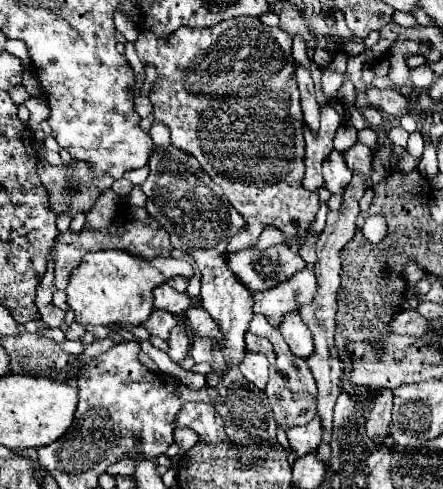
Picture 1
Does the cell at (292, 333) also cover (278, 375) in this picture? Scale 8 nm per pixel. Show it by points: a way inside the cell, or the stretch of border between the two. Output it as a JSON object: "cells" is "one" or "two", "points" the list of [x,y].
{"cells":"two","points":[[277,328],[281,337],[287,342],[291,353],[306,360]]}

